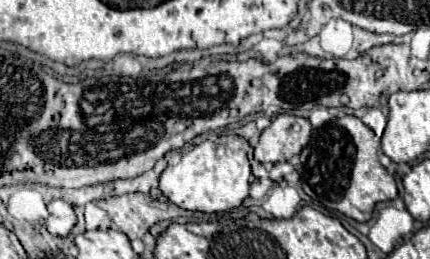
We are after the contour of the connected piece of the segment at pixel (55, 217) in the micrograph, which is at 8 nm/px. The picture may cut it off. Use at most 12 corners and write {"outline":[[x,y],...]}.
{"outline":[[64,200],[48,204],[48,232],[68,236],[76,224],[72,206]]}

